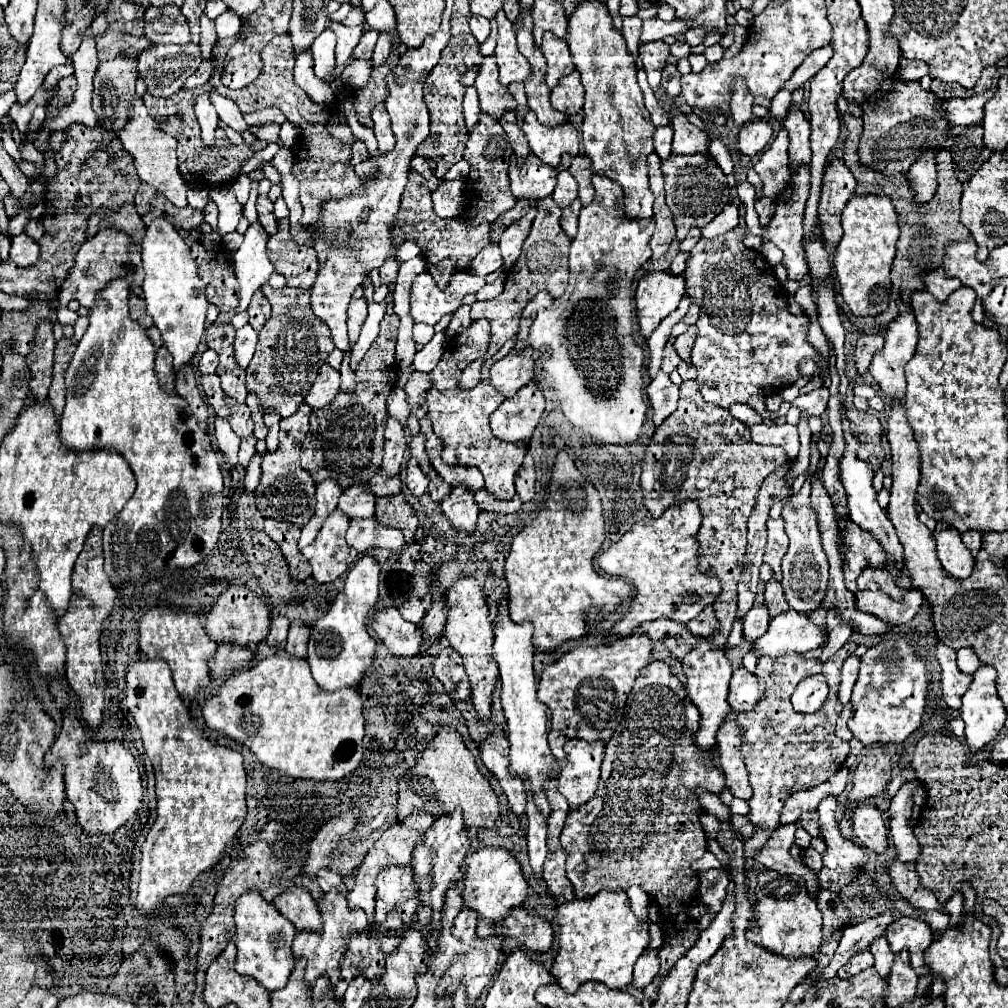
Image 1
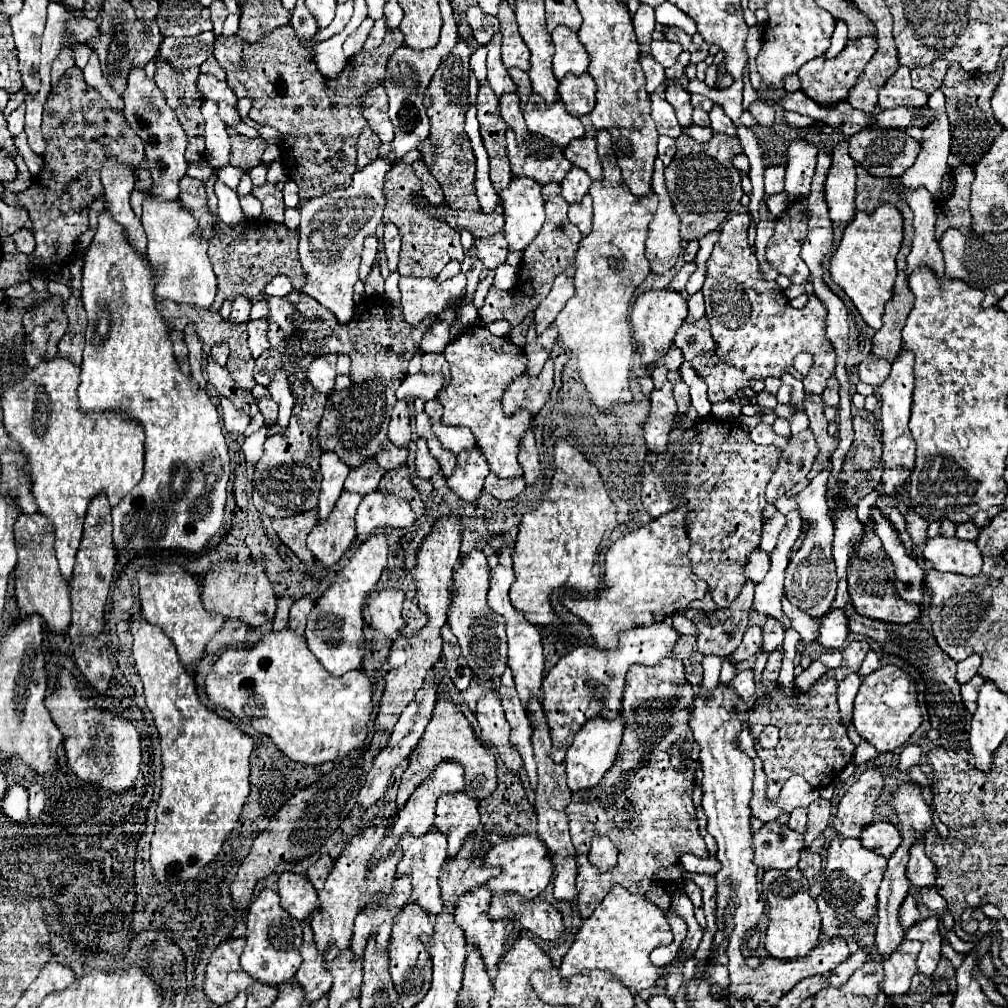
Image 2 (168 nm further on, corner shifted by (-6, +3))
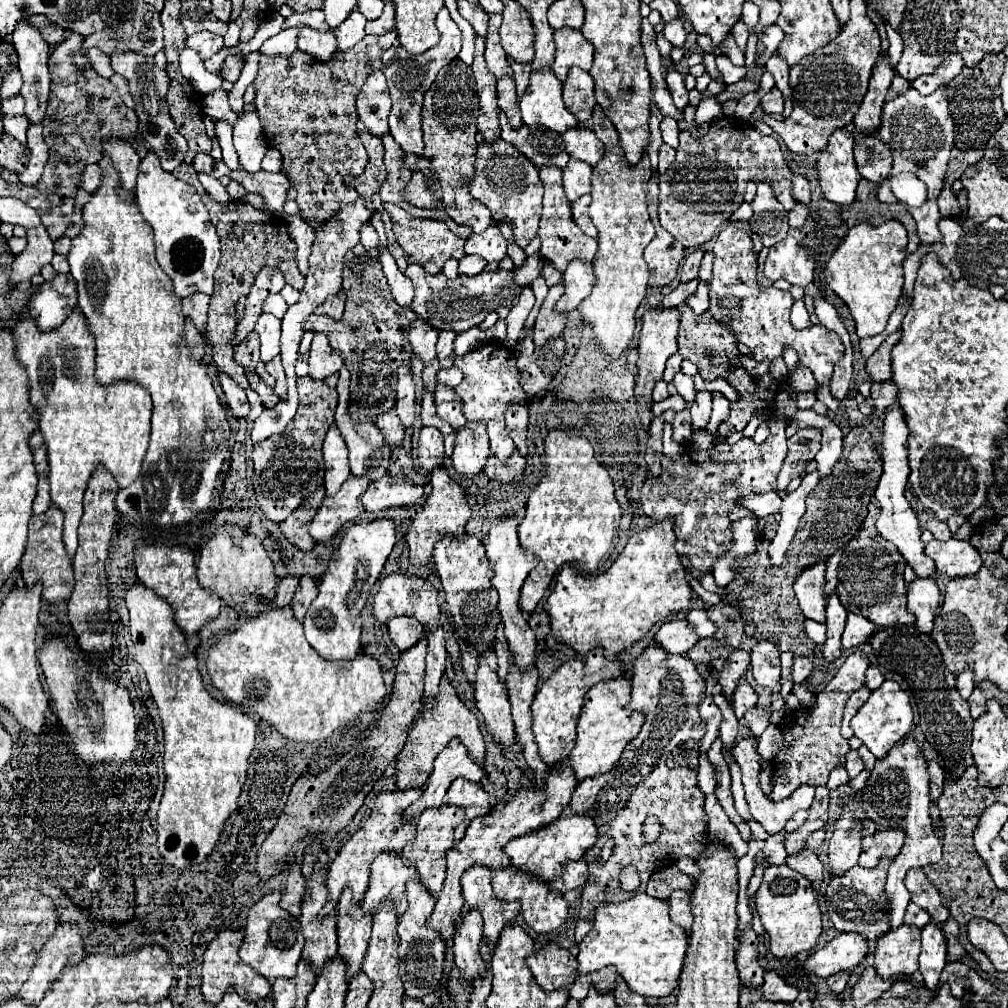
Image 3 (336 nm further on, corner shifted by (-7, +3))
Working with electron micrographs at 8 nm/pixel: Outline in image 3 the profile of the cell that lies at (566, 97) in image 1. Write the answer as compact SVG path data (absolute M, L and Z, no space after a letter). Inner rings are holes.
M571 67L569 77L563 83L563 101L567 109L579 119L579 123L585 123L597 103L591 75L581 71L579 67Z

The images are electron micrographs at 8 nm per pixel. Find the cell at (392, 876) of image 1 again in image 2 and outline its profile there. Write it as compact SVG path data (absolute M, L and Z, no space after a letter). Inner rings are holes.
M430 829L422 837L414 837L414 835L406 833L400 845L404 849L404 857L398 863L396 875L410 875L412 877L412 897L414 897L414 901L418 901L422 905L422 909L428 911L430 915L440 913L444 905L442 905L442 899L440 899L438 875L440 875L440 867L444 865L444 859L446 859L446 835L436 831L436 829Z

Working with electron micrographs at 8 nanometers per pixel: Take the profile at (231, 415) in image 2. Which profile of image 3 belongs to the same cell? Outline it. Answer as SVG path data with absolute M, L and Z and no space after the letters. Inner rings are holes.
M219 375L219 381L221 381L221 387L227 397L227 405L229 405L231 413L237 419L245 419L249 415L249 401L247 401L245 391L241 391L241 387L237 387L237 383L233 383L227 375Z

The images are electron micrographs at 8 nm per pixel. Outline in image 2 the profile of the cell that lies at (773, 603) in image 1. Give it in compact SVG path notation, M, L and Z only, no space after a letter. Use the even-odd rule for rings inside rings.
M768 619L762 629L762 653L772 653L782 645L784 629L782 623L776 619Z

